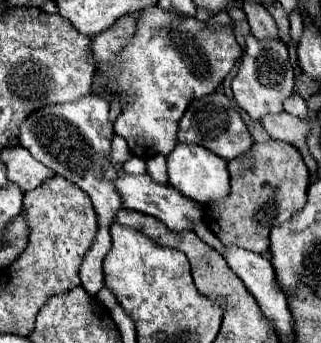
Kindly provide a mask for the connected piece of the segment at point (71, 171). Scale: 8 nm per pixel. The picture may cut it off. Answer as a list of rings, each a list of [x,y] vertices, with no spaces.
[[[99,95],[83,97],[75,103],[61,103],[51,105],[35,111],[23,125],[19,133],[19,143],[31,151],[31,155],[41,161],[45,167],[49,167],[53,173],[73,181],[77,187],[81,187],[85,193],[89,193],[93,207],[99,215],[99,231],[97,237],[85,255],[85,261],[81,265],[81,285],[89,295],[97,295],[97,291],[103,287],[103,259],[107,251],[111,249],[111,233],[109,227],[115,221],[117,211],[123,207],[119,191],[115,189],[115,177],[117,169],[99,169],[99,161],[107,161],[111,153],[111,137],[113,137],[113,125],[109,123],[109,103],[107,99]]]

